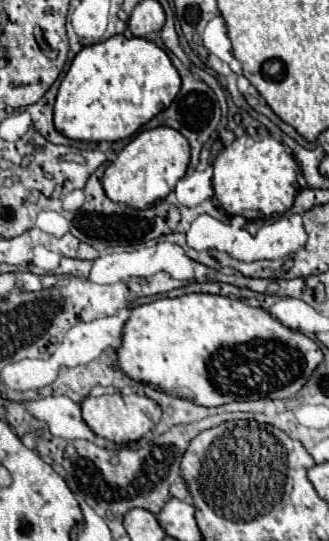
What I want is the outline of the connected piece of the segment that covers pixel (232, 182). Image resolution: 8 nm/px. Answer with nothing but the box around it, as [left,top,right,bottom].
[212,137,298,221]

